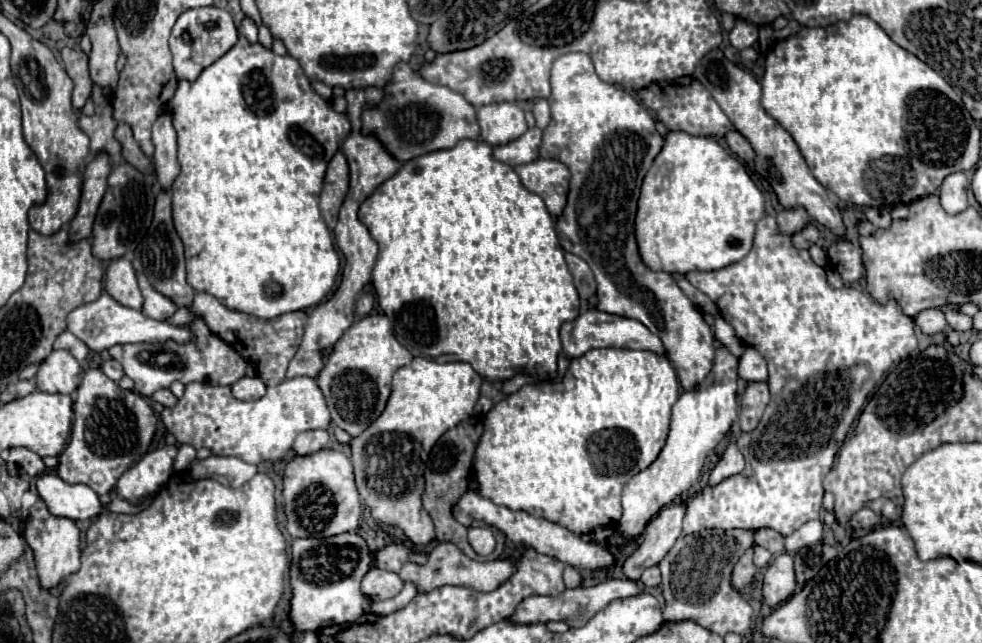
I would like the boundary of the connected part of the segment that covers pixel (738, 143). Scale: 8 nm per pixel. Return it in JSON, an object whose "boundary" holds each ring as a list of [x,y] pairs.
{"boundary":[[[736,129],[728,131],[728,135],[726,135],[726,143],[728,143],[728,149],[730,149],[738,159],[742,159],[744,163],[752,163],[752,159],[754,159],[754,151],[752,151],[750,143],[748,143]]]}

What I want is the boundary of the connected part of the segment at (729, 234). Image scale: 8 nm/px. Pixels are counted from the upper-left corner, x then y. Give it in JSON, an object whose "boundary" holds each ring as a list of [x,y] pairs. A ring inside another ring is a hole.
{"boundary":[[[670,131],[660,155],[654,159],[642,183],[642,201],[636,211],[638,253],[648,269],[680,273],[714,271],[728,267],[752,249],[756,223],[764,217],[764,197],[748,177],[746,169],[714,137],[694,137],[682,131]]]}

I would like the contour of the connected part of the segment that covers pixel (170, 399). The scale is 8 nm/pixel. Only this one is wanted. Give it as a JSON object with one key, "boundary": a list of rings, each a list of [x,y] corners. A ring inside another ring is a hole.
{"boundary":[[[160,389],[160,391],[156,391],[154,395],[151,397],[152,401],[158,401],[158,403],[162,403],[164,407],[174,407],[176,405],[176,397],[172,395],[172,391],[170,389]]]}

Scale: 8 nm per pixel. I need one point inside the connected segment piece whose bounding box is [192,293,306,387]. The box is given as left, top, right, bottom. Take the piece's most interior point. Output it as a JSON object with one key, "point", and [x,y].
{"point":[269,344]}

